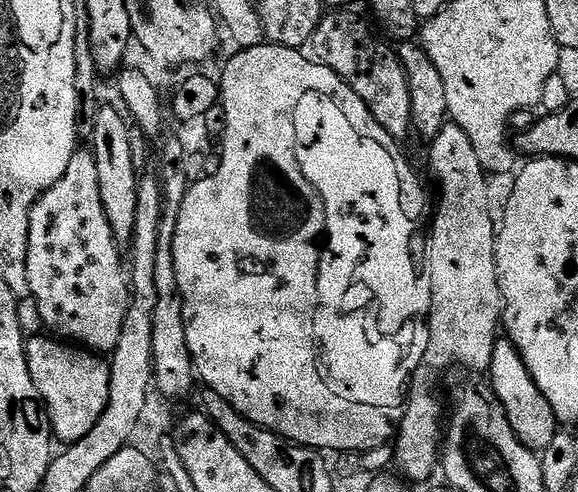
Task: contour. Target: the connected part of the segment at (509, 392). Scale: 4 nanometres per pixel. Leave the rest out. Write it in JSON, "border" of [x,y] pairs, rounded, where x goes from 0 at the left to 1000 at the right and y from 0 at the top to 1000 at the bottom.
{"border":[[[879,687],[862,689],[860,705],[853,709],[853,730],[849,758],[853,756],[855,772],[849,772],[849,787],[884,858],[884,874],[891,874],[905,907],[931,923],[941,919],[946,907],[953,907],[953,890],[960,890],[967,876],[964,852],[946,809],[939,809],[933,785],[926,785],[926,776],[915,766],[908,738],[901,734]]]}

